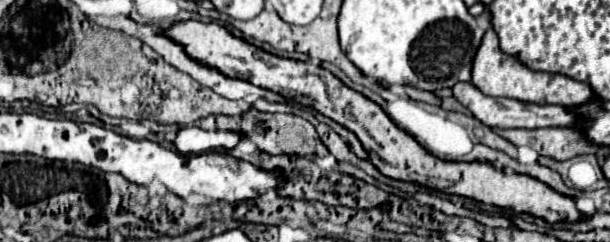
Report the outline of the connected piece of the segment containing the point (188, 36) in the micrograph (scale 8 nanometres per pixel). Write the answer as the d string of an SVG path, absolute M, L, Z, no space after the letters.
M186 20L172 24L166 28L166 36L170 36L174 42L184 44L188 56L194 60L200 60L208 66L218 68L222 74L230 78L242 78L248 80L260 88L268 88L272 92L278 92L280 96L288 100L296 100L304 106L312 106L326 118L332 118L340 126L352 130L358 140L362 142L364 150L370 156L370 162L388 178L402 180L402 182L412 182L412 184L422 184L432 190L440 190L446 194L456 194L464 198L472 198L476 202L500 206L500 208L510 208L514 212L524 212L532 214L536 218L546 220L548 224L558 224L558 222L580 222L586 216L576 208L576 202L564 194L558 194L550 186L538 182L536 178L522 176L522 174L510 174L506 176L504 172L496 170L494 166L486 162L444 162L440 158L434 158L428 154L410 134L394 126L390 118L384 114L384 110L368 100L366 96L354 92L352 88L344 86L334 74L320 66L312 66L300 60L288 60L288 58L278 58L272 56L256 46L250 46L242 38L232 36L224 26L220 24L202 24L196 20Z

